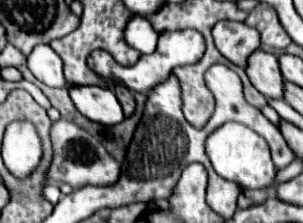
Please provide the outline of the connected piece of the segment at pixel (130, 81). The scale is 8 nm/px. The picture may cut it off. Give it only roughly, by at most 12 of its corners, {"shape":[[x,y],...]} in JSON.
{"shape":[[194,29],[160,33],[152,55],[114,65],[92,53],[88,65],[132,91],[148,93],[174,67],[198,63],[204,37]]}

